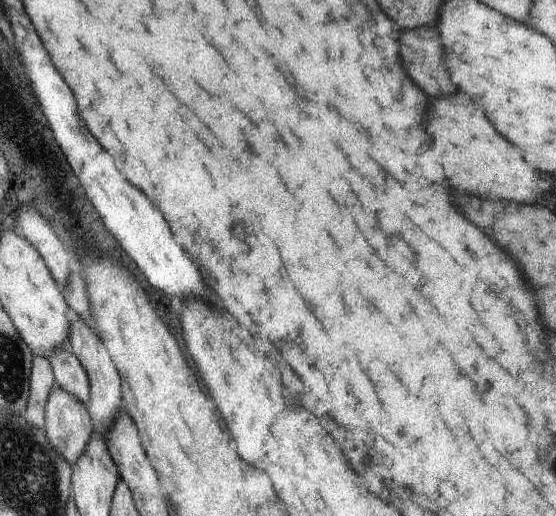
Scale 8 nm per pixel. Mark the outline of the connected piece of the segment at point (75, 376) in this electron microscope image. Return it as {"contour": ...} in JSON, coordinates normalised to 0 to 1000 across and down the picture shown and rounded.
{"contour":[[[110,672],[88,686],[86,702],[95,721],[97,746],[155,787],[160,777],[160,740],[140,696],[117,672]]]}

